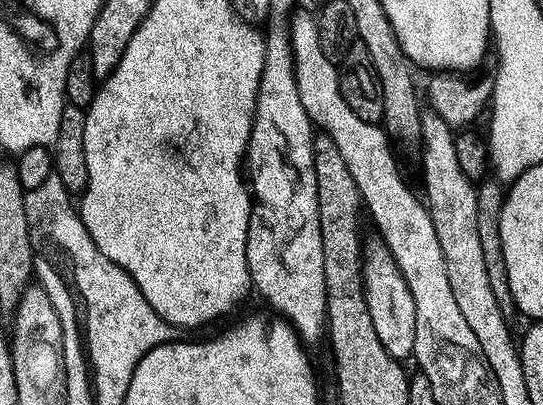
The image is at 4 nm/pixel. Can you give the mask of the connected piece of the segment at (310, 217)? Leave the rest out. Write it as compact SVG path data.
M285 29L265 31L264 41L264 68L254 123L250 141L244 147L244 174L252 199L246 263L256 294L258 290L271 306L269 309L288 322L307 347L313 348L327 333L324 240L320 240L314 167L316 127L304 112L304 104L300 104L289 33Z

